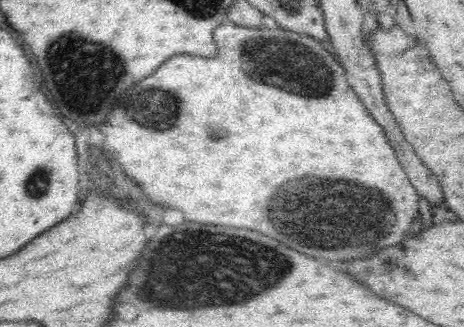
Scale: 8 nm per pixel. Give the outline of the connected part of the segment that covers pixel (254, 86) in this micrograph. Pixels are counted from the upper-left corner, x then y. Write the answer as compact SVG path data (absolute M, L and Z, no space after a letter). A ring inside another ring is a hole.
M224 23L218 27L220 29L214 29L214 33L212 33L214 42L220 49L216 57L212 57L212 59L192 57L192 55L172 57L152 77L144 79L140 85L136 85L122 97L118 107L114 107L110 111L110 117L107 117L102 125L97 126L105 136L101 145L102 149L112 153L119 163L121 171L132 177L138 185L142 185L154 203L162 203L166 207L180 209L188 221L196 221L196 223L204 223L204 225L210 223L210 225L254 229L254 231L260 231L268 237L282 241L284 245L288 245L300 253L306 253L312 257L322 257L328 261L366 259L366 257L374 255L378 249L400 245L406 239L412 223L416 219L420 219L418 192L415 187L412 187L408 174L406 174L404 166L400 164L396 150L390 145L388 137L384 137L382 126L368 112L364 102L348 83L347 71L340 65L330 47L310 36L302 36L298 32L284 30L280 27L277 29L250 28L232 23ZM160 93L166 97L166 109L147 107L148 102L152 102L152 97L160 97ZM147 124L152 124L150 129ZM340 191L348 191L342 201L340 201Z

